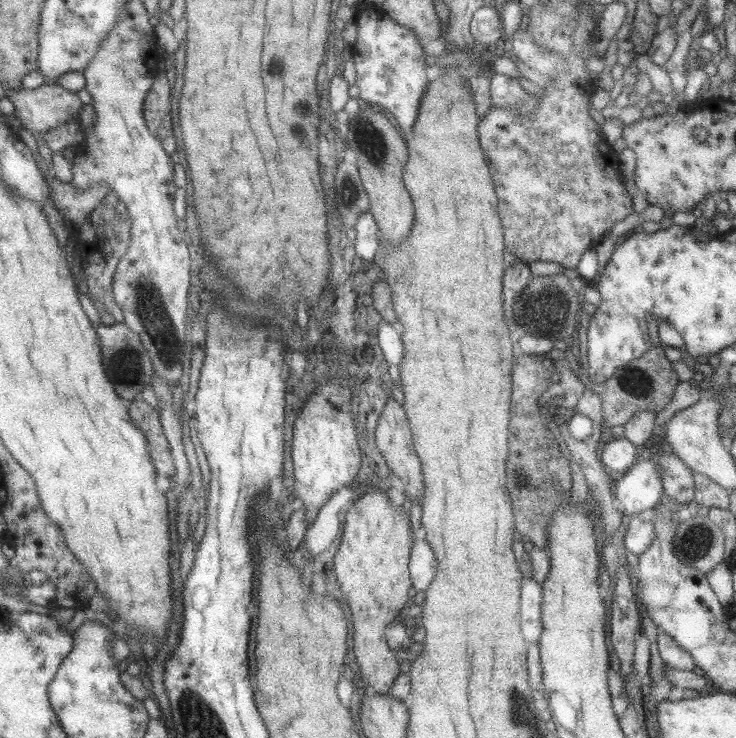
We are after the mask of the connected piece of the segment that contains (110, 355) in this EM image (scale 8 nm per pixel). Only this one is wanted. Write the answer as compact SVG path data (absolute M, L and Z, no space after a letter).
M115 322L114 325L99 324L96 329L102 344L103 363L119 396L130 401L141 399L143 390L152 386L156 373L154 362L146 345L143 344L142 336L124 322Z

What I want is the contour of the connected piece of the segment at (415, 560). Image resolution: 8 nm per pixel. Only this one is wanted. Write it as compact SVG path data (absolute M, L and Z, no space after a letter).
M425 539L414 542L409 560L409 573L413 591L424 591L436 573L437 561L434 552Z

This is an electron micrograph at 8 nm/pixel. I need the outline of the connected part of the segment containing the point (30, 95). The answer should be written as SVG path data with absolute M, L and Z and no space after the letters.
M45 82L36 89L19 87L7 92L7 97L14 104L15 112L13 113L21 124L33 134L45 134L52 128L64 125L69 119L79 119L79 112L83 108L83 102L75 92L71 92L57 83Z

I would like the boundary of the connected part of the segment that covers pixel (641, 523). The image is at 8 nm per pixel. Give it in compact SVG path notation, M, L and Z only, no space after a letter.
M657 506L629 519L628 528L623 536L626 552L639 556L648 547L654 535L652 518L656 514Z

